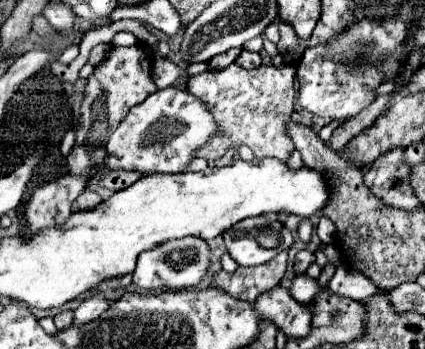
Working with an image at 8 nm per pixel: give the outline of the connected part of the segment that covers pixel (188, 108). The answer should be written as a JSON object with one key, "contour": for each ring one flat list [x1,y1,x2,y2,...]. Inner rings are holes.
{"contour":[[158,89,148,95,140,105,134,105,124,117,120,127,110,135,106,143,106,159,102,169,138,169,144,175,150,173,180,173,194,157,194,151,202,147,216,131,216,121,210,111,184,89]]}

